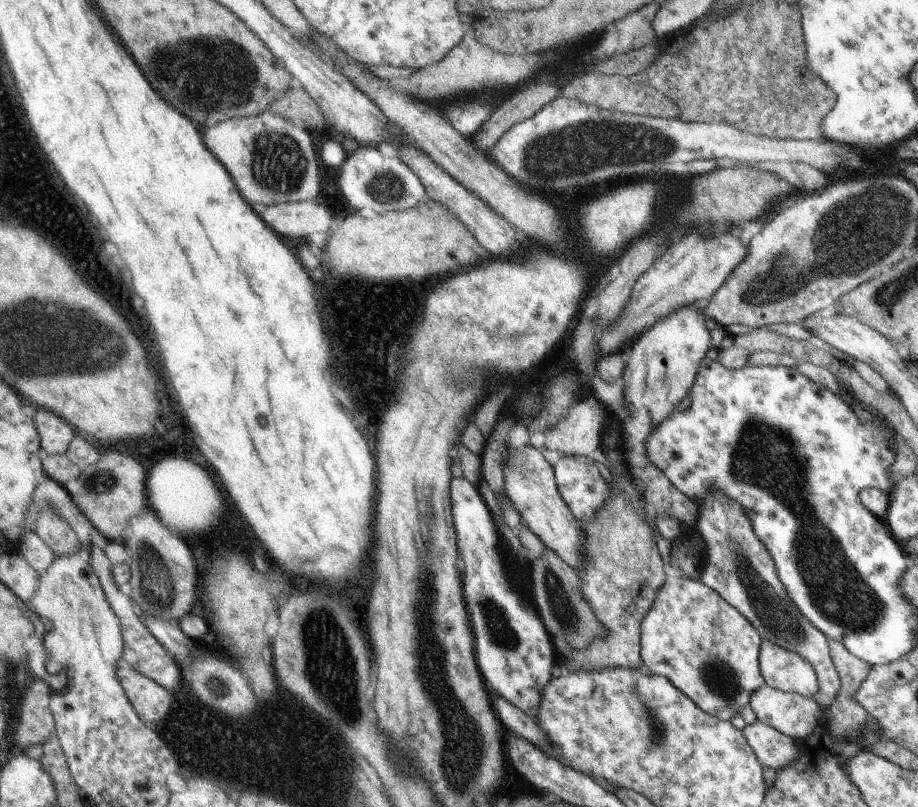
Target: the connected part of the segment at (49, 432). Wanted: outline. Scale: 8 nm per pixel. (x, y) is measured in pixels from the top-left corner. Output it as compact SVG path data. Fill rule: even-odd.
M35 407L34 420L42 448L47 454L67 454L70 444L78 432L56 412L45 407Z

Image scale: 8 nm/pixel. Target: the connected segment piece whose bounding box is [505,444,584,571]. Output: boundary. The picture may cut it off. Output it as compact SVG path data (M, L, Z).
M529 444L519 448L510 447L505 474L505 492L514 508L520 513L525 526L543 542L545 548L555 551L567 566L579 571L582 568L583 526L575 521L571 511L563 502L557 488L555 472L547 462L547 458Z

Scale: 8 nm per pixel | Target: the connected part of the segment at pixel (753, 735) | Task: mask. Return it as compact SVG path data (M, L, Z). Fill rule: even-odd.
M750 722L741 732L744 732L761 764L772 768L774 772L794 761L798 755L798 748L792 739L762 722Z

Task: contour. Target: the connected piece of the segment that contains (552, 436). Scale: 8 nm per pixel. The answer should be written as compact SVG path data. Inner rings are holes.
M591 396L579 400L574 404L568 414L562 419L562 422L555 427L552 431L546 434L544 442L545 448L549 450L560 450L562 455L583 455L591 454L601 440L601 432L605 426L605 412L603 406Z

